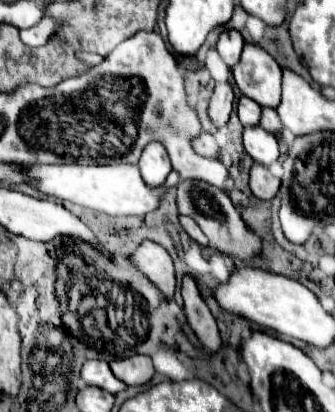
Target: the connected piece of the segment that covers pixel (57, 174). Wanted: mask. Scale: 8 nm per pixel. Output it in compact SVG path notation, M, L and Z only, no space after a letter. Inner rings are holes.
M20 163L20 171L30 187L46 197L56 197L60 201L70 201L86 209L94 209L106 215L146 215L154 211L160 203L160 195L176 187L180 175L172 171L166 185L160 189L150 189L144 185L136 165L42 165L42 163Z

